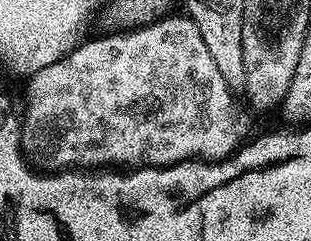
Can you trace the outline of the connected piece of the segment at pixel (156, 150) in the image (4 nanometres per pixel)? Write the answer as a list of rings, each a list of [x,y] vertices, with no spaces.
[[[160,17],[146,27],[128,29],[123,33],[125,35],[104,35],[101,39],[89,38],[66,57],[54,61],[54,65],[31,76],[32,101],[28,105],[28,121],[26,119],[24,123],[27,154],[33,160],[36,158],[41,163],[39,166],[44,169],[104,169],[109,165],[123,165],[128,169],[169,167],[175,163],[185,163],[187,159],[215,161],[228,158],[238,146],[238,140],[235,139],[236,107],[232,104],[234,91],[222,79],[222,74],[218,73],[218,68],[214,65],[209,50],[206,49],[195,21],[189,17],[182,19]]]

